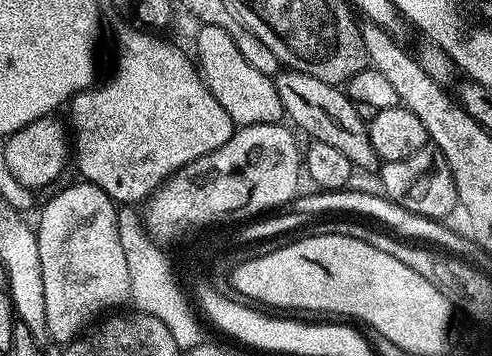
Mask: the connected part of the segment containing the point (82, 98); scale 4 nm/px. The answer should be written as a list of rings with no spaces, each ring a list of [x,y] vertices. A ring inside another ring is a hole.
[[[124,20],[113,26],[116,69],[112,77],[101,88],[93,86],[87,92],[78,92],[70,101],[70,144],[74,149],[76,168],[87,183],[101,188],[120,206],[136,206],[140,199],[143,201],[155,192],[177,168],[218,150],[234,131],[230,114],[226,114],[218,98],[210,94],[193,57],[160,36],[151,36],[148,33],[151,31],[136,28],[131,28]]]

